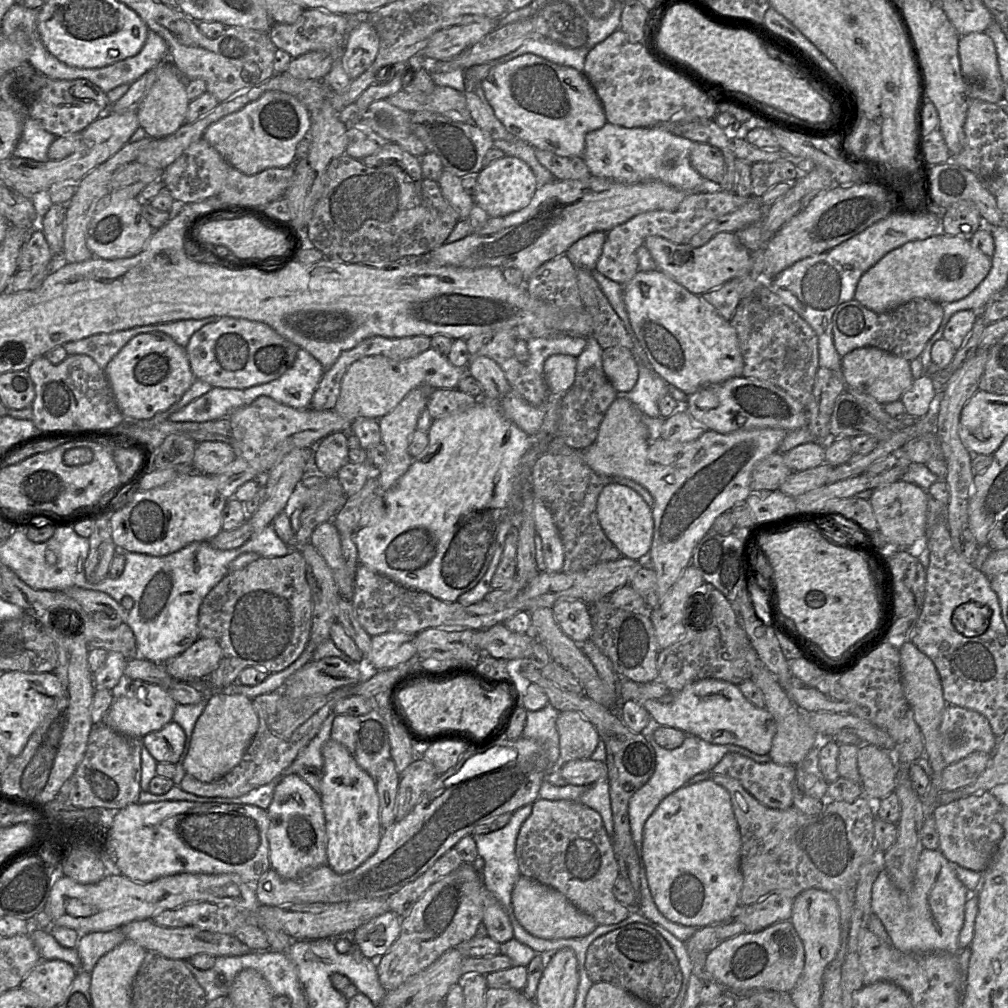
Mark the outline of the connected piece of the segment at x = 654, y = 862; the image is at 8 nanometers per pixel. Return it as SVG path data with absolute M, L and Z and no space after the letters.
M711 778L686 783L666 796L644 825L642 855L652 898L671 922L701 928L719 924L738 906L743 885L741 835L729 792Z

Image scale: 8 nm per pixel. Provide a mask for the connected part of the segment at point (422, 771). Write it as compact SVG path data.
M419 757L400 775L398 795L395 804L395 819L405 818L419 802L423 793L436 780L438 774L434 766Z

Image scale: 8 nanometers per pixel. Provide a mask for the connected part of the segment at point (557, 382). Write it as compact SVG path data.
M566 354L551 355L545 360L543 375L553 395L564 395L574 384L577 357Z

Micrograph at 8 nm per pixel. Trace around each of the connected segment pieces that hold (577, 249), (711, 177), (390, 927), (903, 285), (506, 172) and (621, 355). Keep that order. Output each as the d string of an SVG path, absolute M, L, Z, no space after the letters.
M592 232L572 244L565 254L577 269L596 270L606 237L607 232Z
M693 142L690 148L690 162L696 171L710 181L719 184L725 173L722 151L710 144Z
M387 911L358 927L351 935L361 954L370 960L382 957L400 934L401 917Z
M936 234L888 252L860 277L854 298L876 313L890 311L916 298L954 302L969 295L986 278L991 265L992 257L976 249L969 240Z
M505 155L478 173L473 199L489 217L501 217L526 207L537 188L538 180L530 166L520 158Z
M623 346L603 349L603 371L618 393L633 389L638 381L639 368L632 351Z

